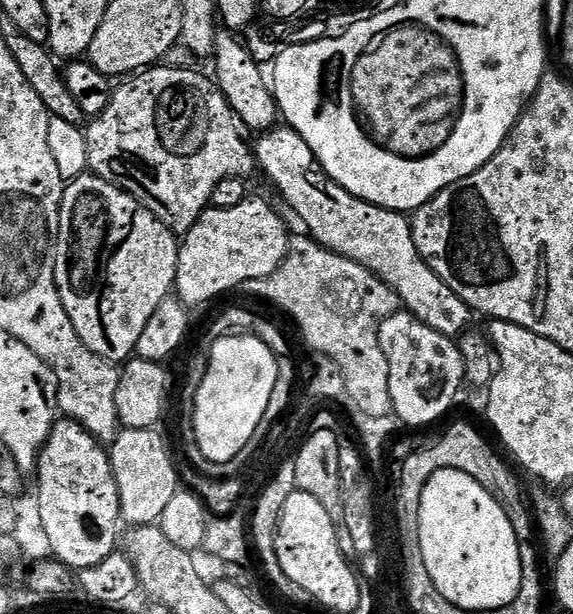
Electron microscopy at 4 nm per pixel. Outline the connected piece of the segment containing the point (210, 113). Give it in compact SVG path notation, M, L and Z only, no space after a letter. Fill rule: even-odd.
M157 64L152 68L143 69L132 80L122 81L120 83L122 86L117 86L112 91L106 110L88 123L90 126L89 131L85 134L85 158L89 161L88 169L92 173L99 175L100 178L107 180L111 184L115 184L115 188L127 192L135 200L139 200L139 204L143 204L143 208L147 208L155 217L163 220L163 224L167 224L169 230L178 236L183 236L200 220L202 214L205 213L207 207L212 203L213 193L219 183L228 178L244 179L246 177L245 174L255 170L255 154L251 149L250 143L249 146L245 143L245 138L241 135L243 130L239 125L239 119L212 77L207 76L207 78L204 78L203 75L196 74L193 70L176 70L173 66L165 65Z

